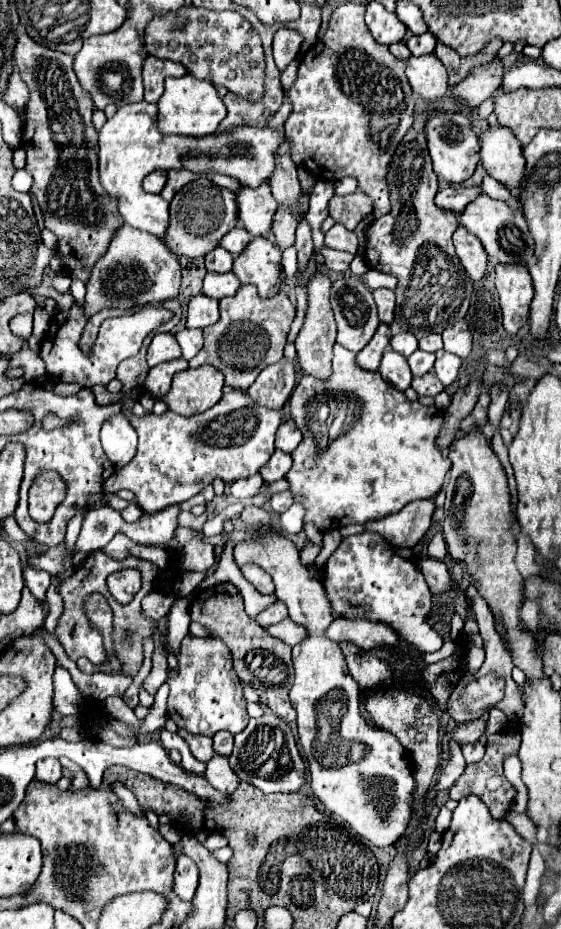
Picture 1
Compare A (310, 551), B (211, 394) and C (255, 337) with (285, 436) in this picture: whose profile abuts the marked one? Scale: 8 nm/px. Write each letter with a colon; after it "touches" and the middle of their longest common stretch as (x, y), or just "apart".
A: apart
B: apart
C: apart

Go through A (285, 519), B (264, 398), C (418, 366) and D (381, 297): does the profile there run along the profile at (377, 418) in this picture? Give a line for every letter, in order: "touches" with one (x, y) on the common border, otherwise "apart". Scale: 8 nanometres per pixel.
A: touches (303, 507)
B: touches (293, 388)
C: apart
D: apart

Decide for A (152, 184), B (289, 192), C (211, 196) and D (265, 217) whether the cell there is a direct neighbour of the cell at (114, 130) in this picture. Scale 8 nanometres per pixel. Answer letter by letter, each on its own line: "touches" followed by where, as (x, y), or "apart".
A: touches (145, 176)
B: touches (275, 157)
C: touches (168, 221)
D: touches (252, 187)

